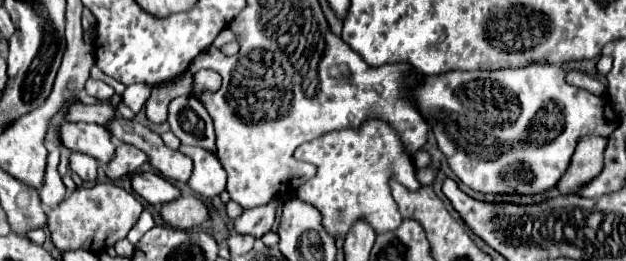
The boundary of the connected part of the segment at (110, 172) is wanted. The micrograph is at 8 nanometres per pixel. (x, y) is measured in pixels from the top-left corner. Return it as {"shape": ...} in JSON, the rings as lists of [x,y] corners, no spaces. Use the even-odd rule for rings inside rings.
{"shape":[[[119,143],[115,149],[115,157],[105,165],[105,173],[109,179],[119,179],[123,175],[135,173],[143,163],[147,161],[147,155],[139,151],[133,145]]]}

